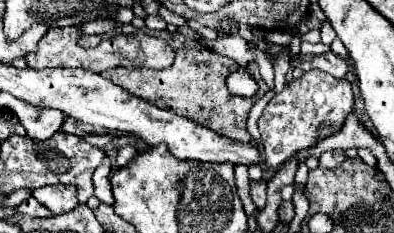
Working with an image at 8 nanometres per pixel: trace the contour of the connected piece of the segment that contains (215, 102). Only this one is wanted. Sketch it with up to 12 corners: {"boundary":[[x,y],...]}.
{"boundary":[[186,35],[168,37],[168,69],[102,71],[156,107],[218,135],[250,143],[246,117],[254,99],[228,95],[236,63]]}

